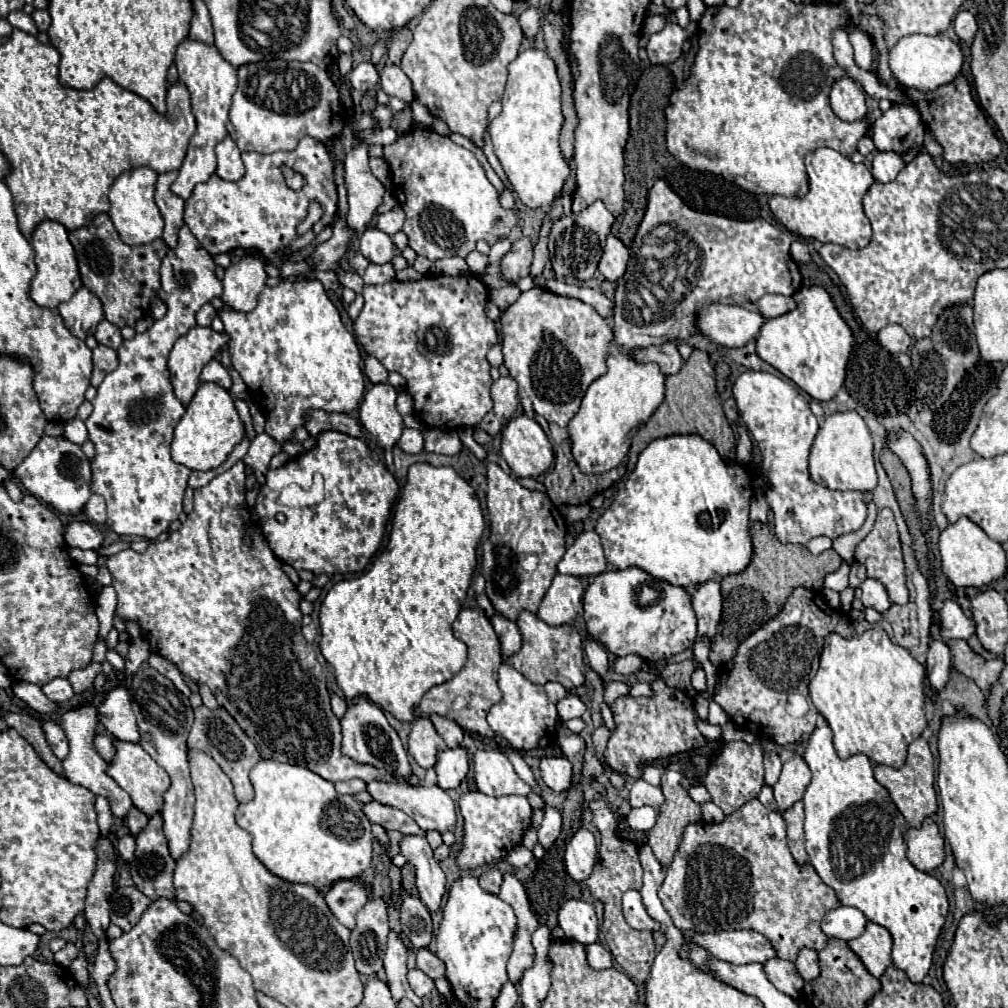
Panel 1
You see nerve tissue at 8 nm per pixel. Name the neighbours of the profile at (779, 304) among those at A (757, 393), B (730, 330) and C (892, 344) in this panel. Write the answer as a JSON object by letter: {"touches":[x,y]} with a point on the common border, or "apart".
{"A":"apart","B":{"touches":[758,312]},"C":"apart"}

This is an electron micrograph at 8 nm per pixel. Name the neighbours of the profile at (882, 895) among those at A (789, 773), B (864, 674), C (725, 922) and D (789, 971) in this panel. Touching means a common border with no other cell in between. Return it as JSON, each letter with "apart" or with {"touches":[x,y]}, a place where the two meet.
{"A":{"touches":[810,776]},"B":{"touches":[848,756]},"C":{"touches":[825,882]},"D":"apart"}

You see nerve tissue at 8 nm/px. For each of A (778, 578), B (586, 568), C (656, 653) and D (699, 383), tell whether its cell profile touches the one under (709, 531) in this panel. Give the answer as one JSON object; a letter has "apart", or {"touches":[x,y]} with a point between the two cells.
{"A":{"touches":[751,555]},"B":{"touches":[602,547]},"C":{"touches":[652,575]},"D":{"touches":[684,434]}}

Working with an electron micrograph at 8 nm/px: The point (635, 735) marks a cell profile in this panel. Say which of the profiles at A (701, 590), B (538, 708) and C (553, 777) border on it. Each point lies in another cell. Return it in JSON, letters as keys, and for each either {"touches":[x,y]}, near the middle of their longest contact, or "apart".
{"A":"apart","B":"apart","C":"apart"}

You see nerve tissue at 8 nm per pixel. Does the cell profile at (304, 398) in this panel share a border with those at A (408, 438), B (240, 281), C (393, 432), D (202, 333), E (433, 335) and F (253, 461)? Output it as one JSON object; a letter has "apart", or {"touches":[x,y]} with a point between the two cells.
{"A":"apart","B":{"touches":[255,305]},"C":{"touches":[360,400]},"D":{"touches":[228,335]},"E":{"touches":[358,342]},"F":{"touches":[272,438]}}

